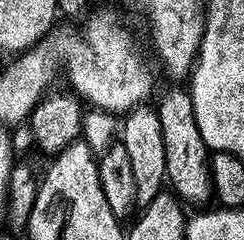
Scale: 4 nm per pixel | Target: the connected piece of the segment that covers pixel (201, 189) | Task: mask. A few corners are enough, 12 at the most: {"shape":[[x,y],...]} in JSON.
{"shape":[[170,88],[156,103],[166,178],[183,205],[214,200],[211,149],[192,98]]}

